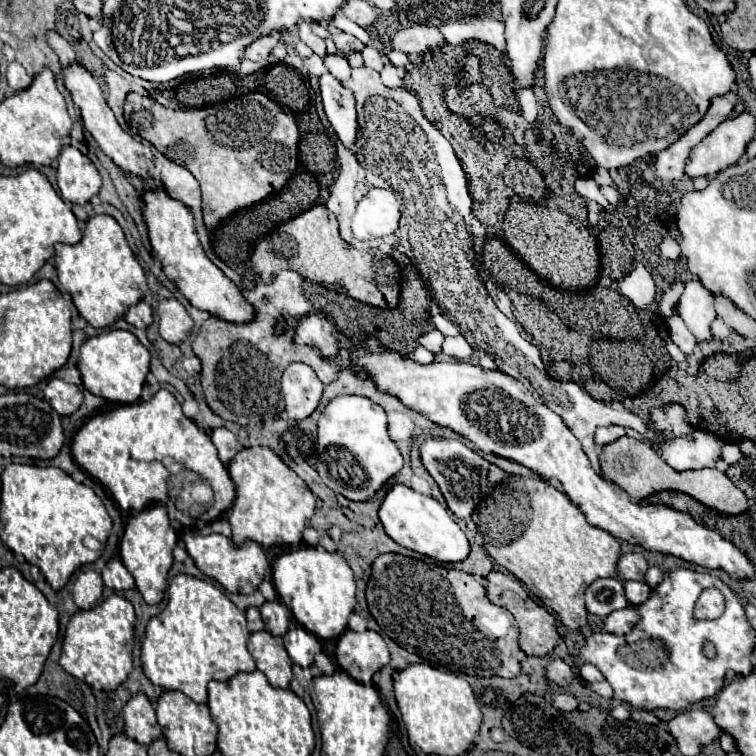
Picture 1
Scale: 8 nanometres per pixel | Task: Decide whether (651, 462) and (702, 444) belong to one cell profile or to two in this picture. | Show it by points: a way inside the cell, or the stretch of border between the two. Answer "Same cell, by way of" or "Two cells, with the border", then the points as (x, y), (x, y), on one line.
Two cells, with the border (651, 443), (652, 448), (675, 471), (704, 469), (705, 467), (715, 468)

